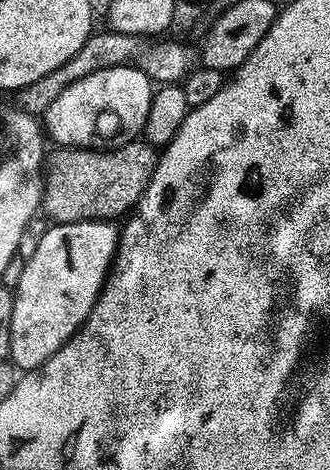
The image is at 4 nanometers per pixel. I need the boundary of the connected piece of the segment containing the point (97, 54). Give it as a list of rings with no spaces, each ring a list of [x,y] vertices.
[[[112,29],[104,30],[98,30],[90,35],[89,40],[83,45],[83,49],[79,49],[79,53],[75,53],[75,57],[71,57],[71,61],[63,61],[63,65],[59,65],[59,69],[54,69],[52,73],[46,73],[45,76],[39,77],[39,81],[31,81],[29,87],[16,92],[16,106],[28,112],[29,115],[44,116],[51,101],[55,101],[55,97],[59,97],[59,93],[63,93],[63,89],[67,89],[67,85],[75,85],[75,81],[79,81],[79,77],[91,77],[91,73],[99,73],[99,69],[128,67],[136,64],[145,54],[147,50],[146,36],[119,33]]]

